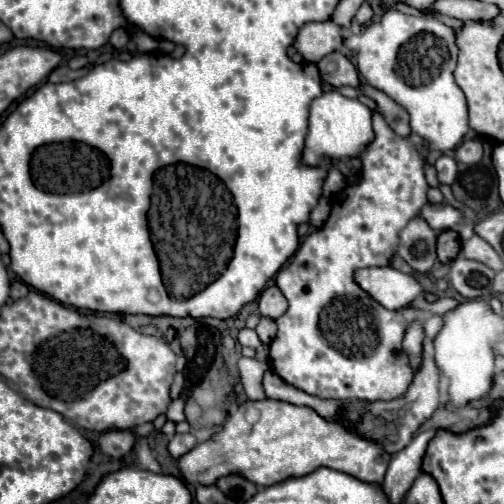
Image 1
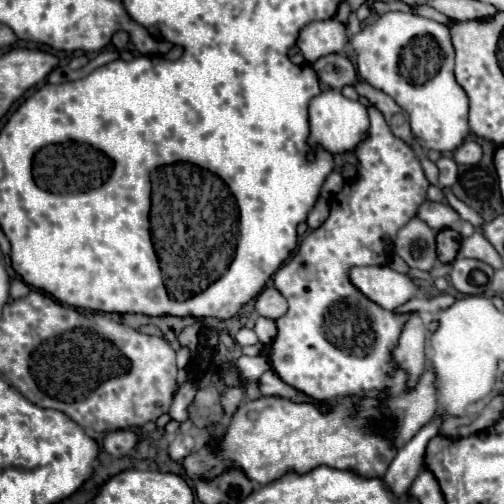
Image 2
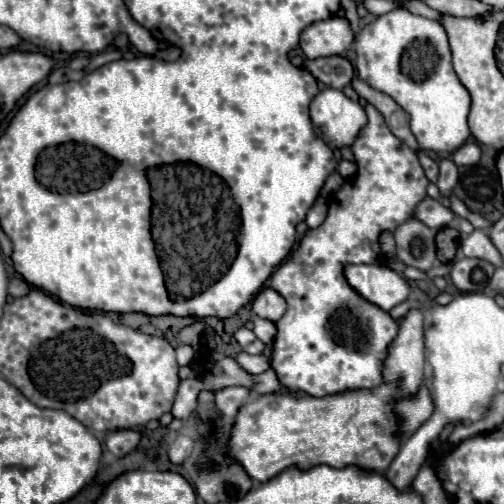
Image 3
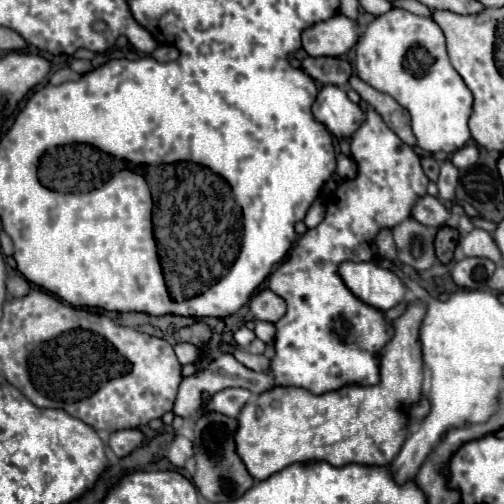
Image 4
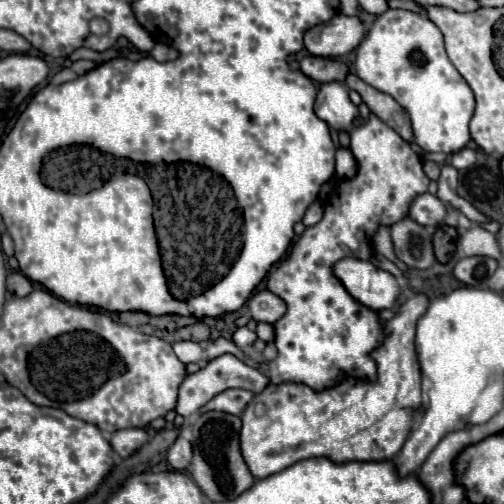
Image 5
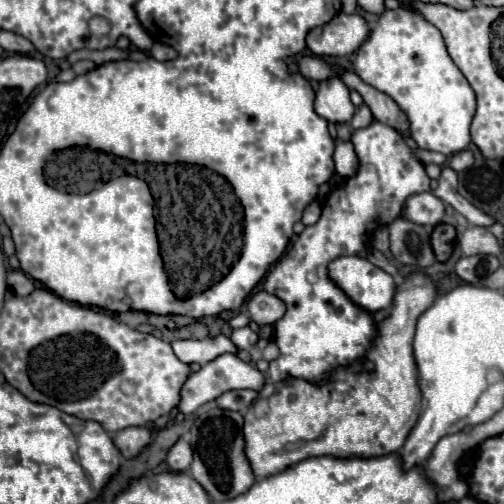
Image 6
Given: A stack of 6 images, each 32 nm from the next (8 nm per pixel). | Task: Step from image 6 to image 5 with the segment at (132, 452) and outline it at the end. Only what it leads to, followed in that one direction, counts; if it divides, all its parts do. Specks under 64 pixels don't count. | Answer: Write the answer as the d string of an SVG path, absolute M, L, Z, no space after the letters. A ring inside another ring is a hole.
M126 428L112 434L110 444L114 452L122 458L130 458L140 446L148 442L148 432L144 428Z

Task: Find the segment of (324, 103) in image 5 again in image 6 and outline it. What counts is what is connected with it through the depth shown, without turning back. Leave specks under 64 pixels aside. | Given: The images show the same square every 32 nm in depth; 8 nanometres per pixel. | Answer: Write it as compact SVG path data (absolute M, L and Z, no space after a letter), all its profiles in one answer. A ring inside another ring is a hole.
M328 78L322 80L318 90L316 90L316 100L314 100L314 110L318 116L332 120L332 122L348 122L352 120L356 108L350 102L350 98L346 98L348 86L340 80L340 78Z

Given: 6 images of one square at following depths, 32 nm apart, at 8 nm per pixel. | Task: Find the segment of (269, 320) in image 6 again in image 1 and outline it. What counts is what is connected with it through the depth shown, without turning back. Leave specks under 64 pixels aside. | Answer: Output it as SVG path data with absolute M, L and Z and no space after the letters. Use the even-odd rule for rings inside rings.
M268 286L260 298L258 298L258 312L260 316L266 316L266 318L280 318L288 308L288 302L284 298L284 294L276 288L276 286Z

